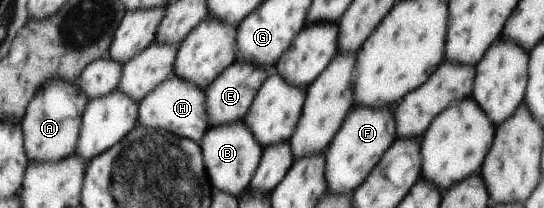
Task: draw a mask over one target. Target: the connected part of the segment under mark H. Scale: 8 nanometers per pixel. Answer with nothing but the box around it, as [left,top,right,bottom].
[140,74,210,144]

